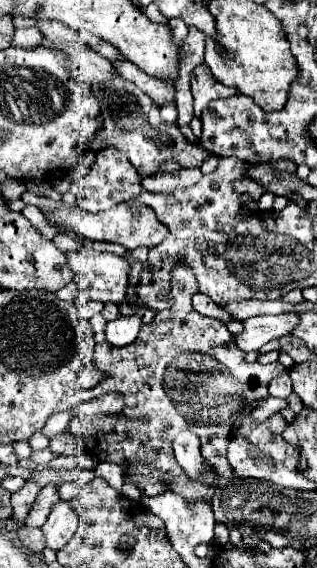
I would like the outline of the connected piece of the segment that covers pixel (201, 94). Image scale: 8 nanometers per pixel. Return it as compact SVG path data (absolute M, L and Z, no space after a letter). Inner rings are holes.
M197 66L191 72L191 92L193 92L193 98L195 98L193 106L195 106L195 116L197 118L201 118L201 112L205 110L205 106L211 100L229 98L229 96L235 94L233 88L227 88L221 82L217 82L213 78L213 74L209 74L207 66Z

